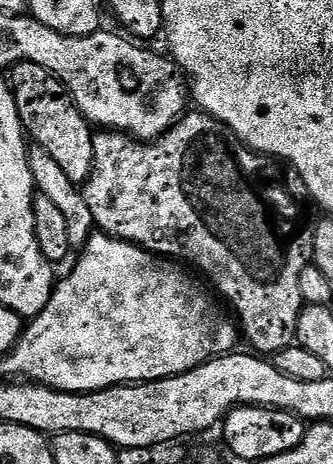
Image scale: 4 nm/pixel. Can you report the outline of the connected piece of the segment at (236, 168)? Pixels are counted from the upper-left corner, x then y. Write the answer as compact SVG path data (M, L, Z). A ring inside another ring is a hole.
M208 112L196 113L186 113L185 117L180 118L168 132L156 140L142 140L116 130L102 129L100 132L94 133L93 147L95 148L95 160L93 161L93 172L88 182L84 183L83 186L83 193L87 200L87 208L91 208L93 225L98 231L112 234L117 238L132 240L152 250L158 256L164 256L170 260L180 260L190 267L198 266L203 273L210 274L213 277L214 284L217 285L218 291L216 290L216 293L222 299L225 297L233 305L234 311L232 310L232 313L236 315L240 325L243 327L244 341L246 338L254 346L250 347L258 355L276 356L281 350L286 350L289 346L297 342L299 316L301 315L303 307L306 305L300 292L300 280L305 271L305 267L310 265L313 256L315 229L293 230L293 222L291 219L284 218L281 214L273 214L273 206L269 203L269 198L273 198L273 202L277 206L289 206L293 202L292 196L285 194L285 186L283 183L277 182L274 186L268 186L267 183L261 182L261 178L277 178L280 176L281 170L277 167L280 165L276 161L262 156L256 150L250 150L234 134L231 127L223 124L218 118L213 117L212 114Z

